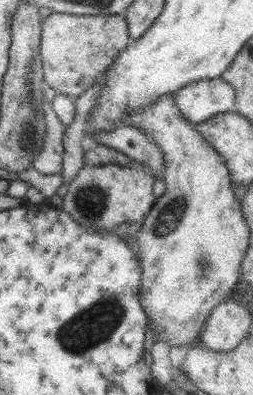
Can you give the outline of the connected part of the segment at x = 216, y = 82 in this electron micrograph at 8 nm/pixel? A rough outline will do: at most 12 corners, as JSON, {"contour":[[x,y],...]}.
{"contour":[[221,77],[174,92],[192,125],[236,111],[235,89]]}

